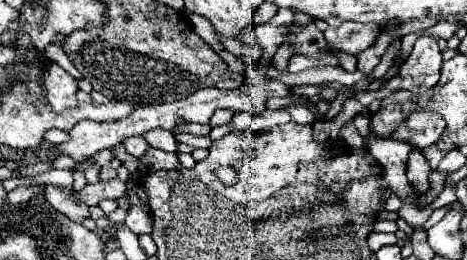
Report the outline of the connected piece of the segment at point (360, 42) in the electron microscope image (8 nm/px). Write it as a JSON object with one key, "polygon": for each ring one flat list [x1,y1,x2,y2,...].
{"polygon":[[346,22,340,28,328,28,324,36,332,48,358,56,360,52,364,52,376,42,376,36,380,32,382,32,382,26,378,24]]}

